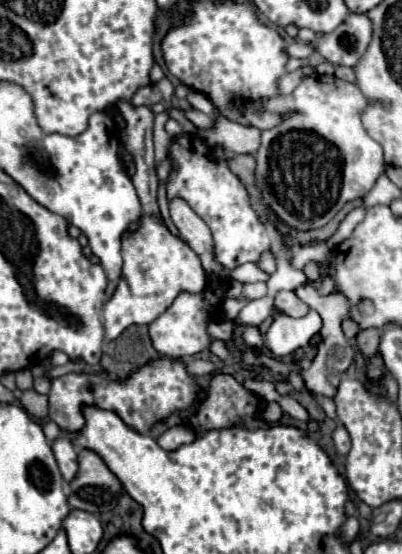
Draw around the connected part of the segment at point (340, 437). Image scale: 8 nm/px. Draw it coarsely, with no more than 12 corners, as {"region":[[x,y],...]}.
{"region":[[339,425],[333,433],[333,443],[339,455],[347,455],[351,439],[347,429]]}

